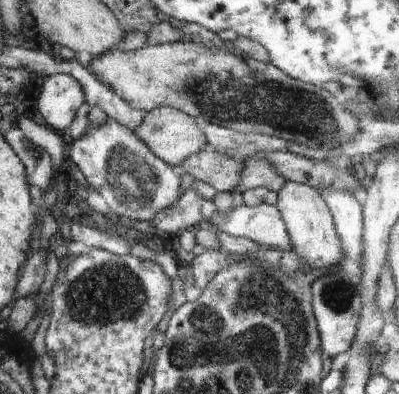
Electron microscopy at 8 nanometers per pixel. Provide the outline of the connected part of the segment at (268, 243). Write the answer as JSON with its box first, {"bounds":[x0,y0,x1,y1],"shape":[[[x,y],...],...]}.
{"bounds":[203,200,292,252],"shape":[[[237,200],[236,208],[224,218],[217,210],[210,221],[203,226],[215,231],[251,239],[261,248],[280,249],[282,252],[287,246],[292,246],[292,240],[287,232],[281,213],[276,205],[260,204],[254,207],[247,206]]]}

